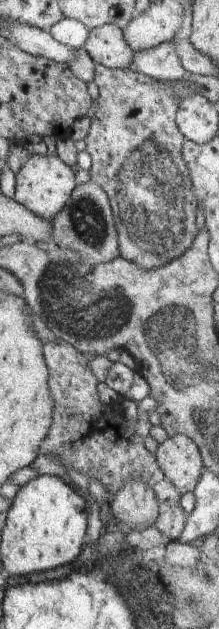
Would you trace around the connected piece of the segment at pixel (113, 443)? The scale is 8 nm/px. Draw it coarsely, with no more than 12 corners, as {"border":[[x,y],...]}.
{"border":[[46,343],[55,403],[38,455],[156,495],[176,541],[188,515],[119,403],[101,403],[90,361]]}

